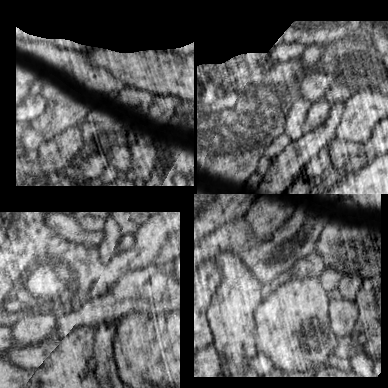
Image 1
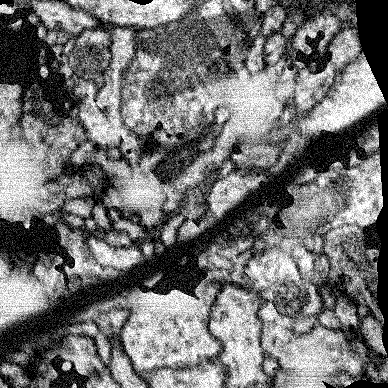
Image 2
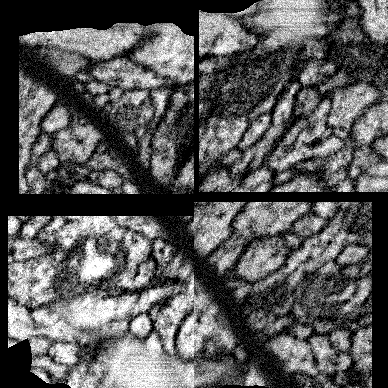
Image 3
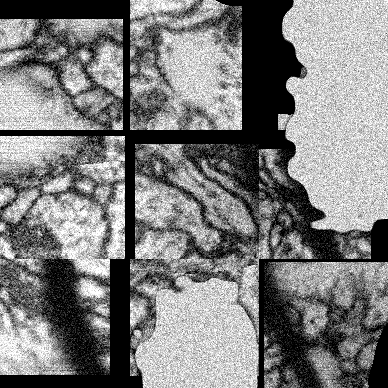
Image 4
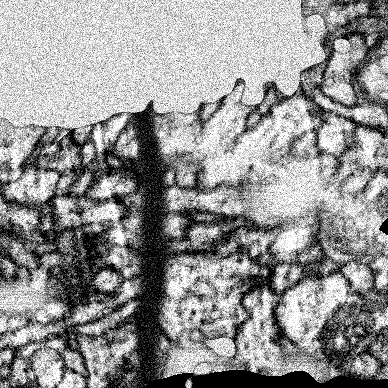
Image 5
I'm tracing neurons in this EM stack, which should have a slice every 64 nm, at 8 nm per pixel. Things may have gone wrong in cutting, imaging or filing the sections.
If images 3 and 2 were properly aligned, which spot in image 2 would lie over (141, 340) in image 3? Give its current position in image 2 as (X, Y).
(90, 345)

